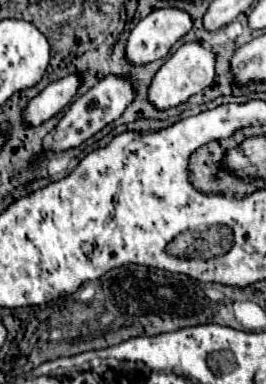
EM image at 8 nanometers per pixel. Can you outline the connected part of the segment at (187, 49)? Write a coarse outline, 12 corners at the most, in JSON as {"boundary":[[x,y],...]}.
{"boundary":[[185,43],[155,73],[147,101],[177,107],[211,85],[215,53]]}

